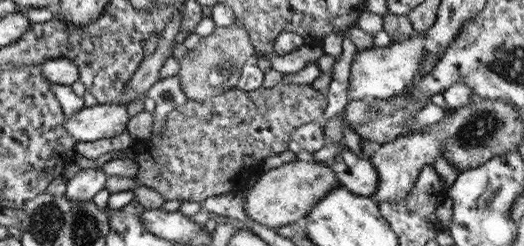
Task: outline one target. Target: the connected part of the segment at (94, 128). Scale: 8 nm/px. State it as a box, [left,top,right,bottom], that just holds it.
[64,103,129,142]

